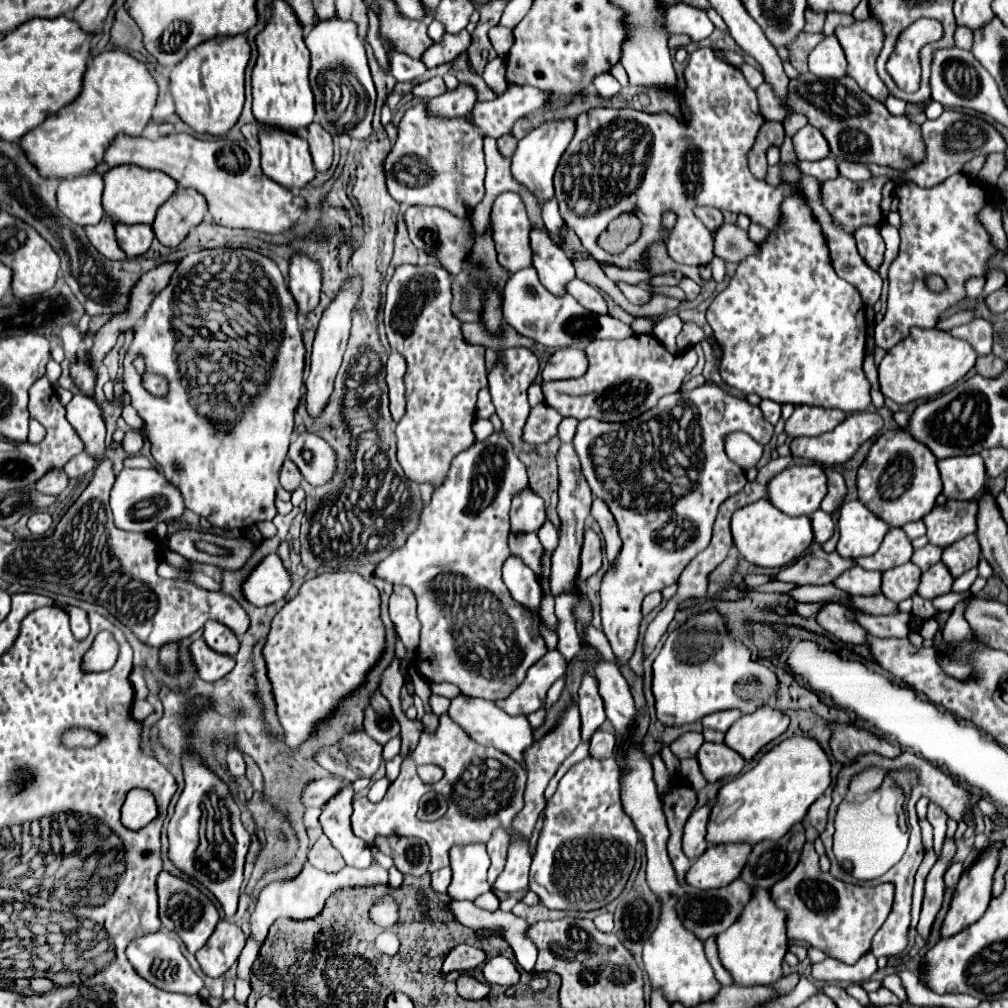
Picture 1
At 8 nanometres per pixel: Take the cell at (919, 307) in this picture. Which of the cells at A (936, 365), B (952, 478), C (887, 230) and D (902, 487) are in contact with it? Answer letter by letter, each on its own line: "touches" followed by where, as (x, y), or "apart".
A: touches (909, 334)
B: apart
C: touches (896, 255)
D: apart

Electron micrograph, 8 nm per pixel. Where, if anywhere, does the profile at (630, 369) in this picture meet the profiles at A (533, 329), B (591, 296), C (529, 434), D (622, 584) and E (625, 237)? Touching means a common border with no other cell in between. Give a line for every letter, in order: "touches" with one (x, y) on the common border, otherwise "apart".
A: touches (608, 338)
B: apart
C: touches (554, 409)
D: touches (593, 418)
E: apart

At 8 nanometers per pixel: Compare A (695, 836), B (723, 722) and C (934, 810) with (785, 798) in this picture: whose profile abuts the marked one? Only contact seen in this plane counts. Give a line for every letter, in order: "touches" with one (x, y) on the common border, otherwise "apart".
A: touches (707, 824)
B: apart
C: apart

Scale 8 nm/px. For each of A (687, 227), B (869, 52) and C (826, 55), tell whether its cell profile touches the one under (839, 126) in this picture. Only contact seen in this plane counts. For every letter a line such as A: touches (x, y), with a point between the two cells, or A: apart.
A: touches (759, 108)
B: touches (863, 90)
C: touches (826, 77)

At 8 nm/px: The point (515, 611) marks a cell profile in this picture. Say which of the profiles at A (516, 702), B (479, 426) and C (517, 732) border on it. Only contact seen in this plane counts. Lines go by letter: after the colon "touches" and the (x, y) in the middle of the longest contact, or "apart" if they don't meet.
A: touches (523, 678)
B: touches (485, 438)
C: touches (477, 697)

